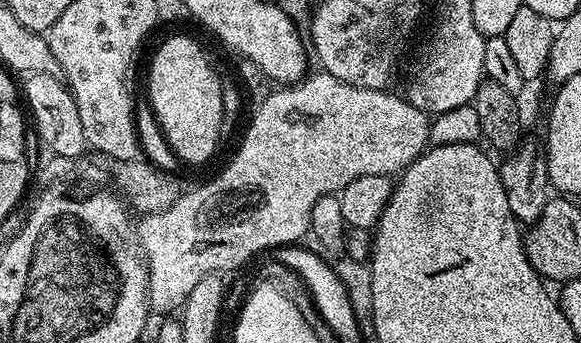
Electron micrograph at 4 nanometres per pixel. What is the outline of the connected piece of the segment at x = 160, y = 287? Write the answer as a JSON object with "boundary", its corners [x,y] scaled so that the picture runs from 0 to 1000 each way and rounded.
{"boundary":[[[546,207],[540,224],[537,219],[527,222],[503,248],[472,257],[460,271],[453,300],[434,324],[437,327],[435,344],[430,347],[429,367],[422,376],[422,402],[417,405],[408,449],[396,464],[394,484],[382,499],[380,516],[363,519],[355,539],[346,539],[341,551],[329,554],[327,563],[325,554],[313,560],[312,574],[301,580],[301,592],[294,592],[294,603],[287,603],[287,615],[244,630],[243,644],[234,659],[243,723],[250,743],[250,770],[256,778],[256,895],[265,915],[284,913],[277,918],[291,918],[296,915],[291,913],[296,901],[298,910],[310,904],[312,892],[318,886],[322,860],[329,860],[329,837],[336,837],[336,825],[343,825],[343,813],[349,813],[356,802],[365,796],[392,799],[392,784],[411,781],[420,761],[432,758],[441,738],[449,738],[454,726],[468,732],[487,714],[516,706],[516,691],[523,679],[534,676],[535,603],[542,603],[542,592],[551,574],[585,566],[606,525],[618,522],[620,513],[656,510],[675,519],[701,490],[716,458],[723,458],[740,420],[740,332],[711,309],[695,280],[682,283],[676,265],[661,259],[620,259],[609,248],[590,242],[558,207]]]}

